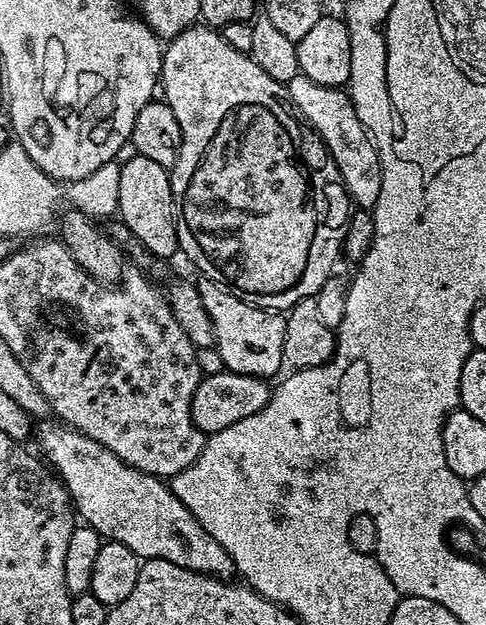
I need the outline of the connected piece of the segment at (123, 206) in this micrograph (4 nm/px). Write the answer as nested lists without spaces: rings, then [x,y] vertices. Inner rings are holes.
[[[137,154],[131,160],[120,163],[119,172],[119,220],[128,228],[132,241],[140,244],[150,255],[169,258],[178,253],[177,216],[173,212],[173,193],[169,170]]]

